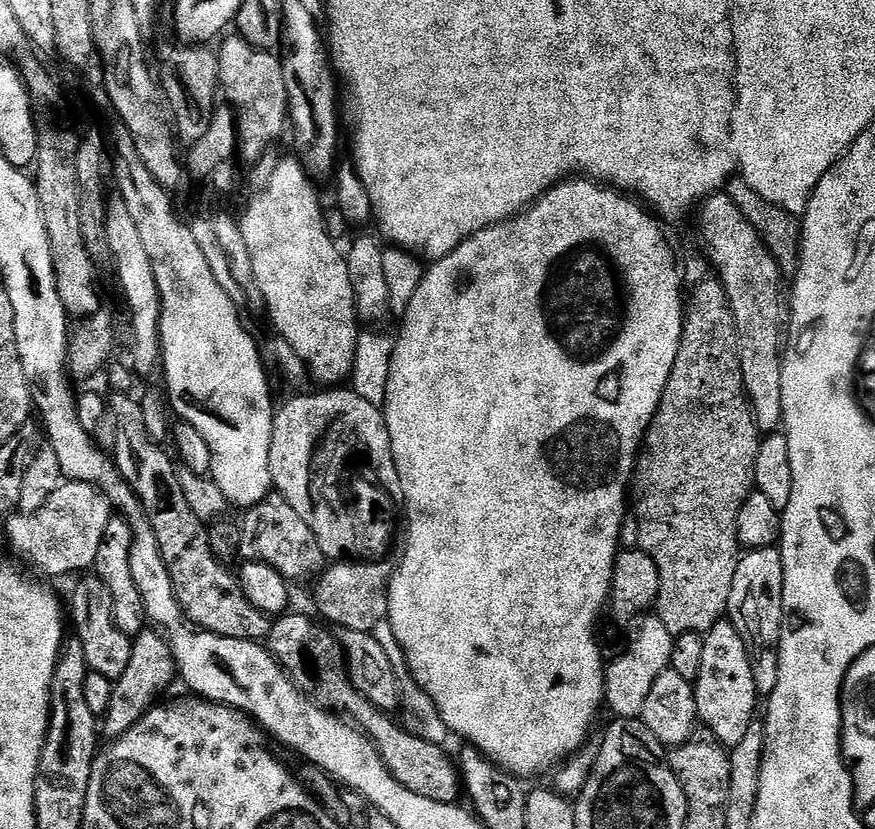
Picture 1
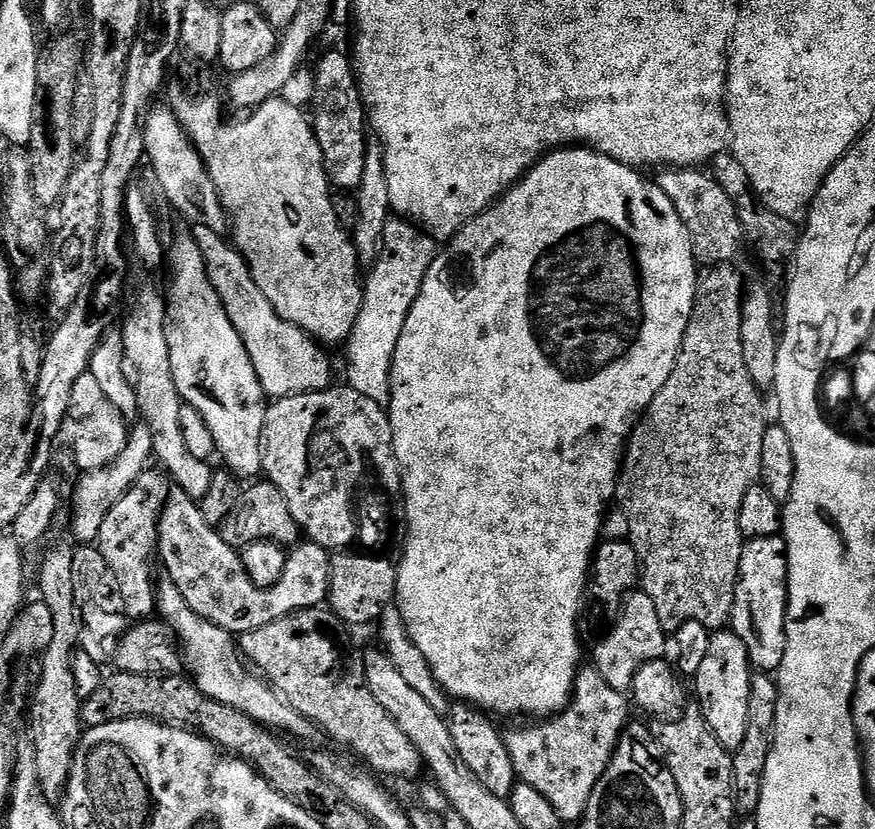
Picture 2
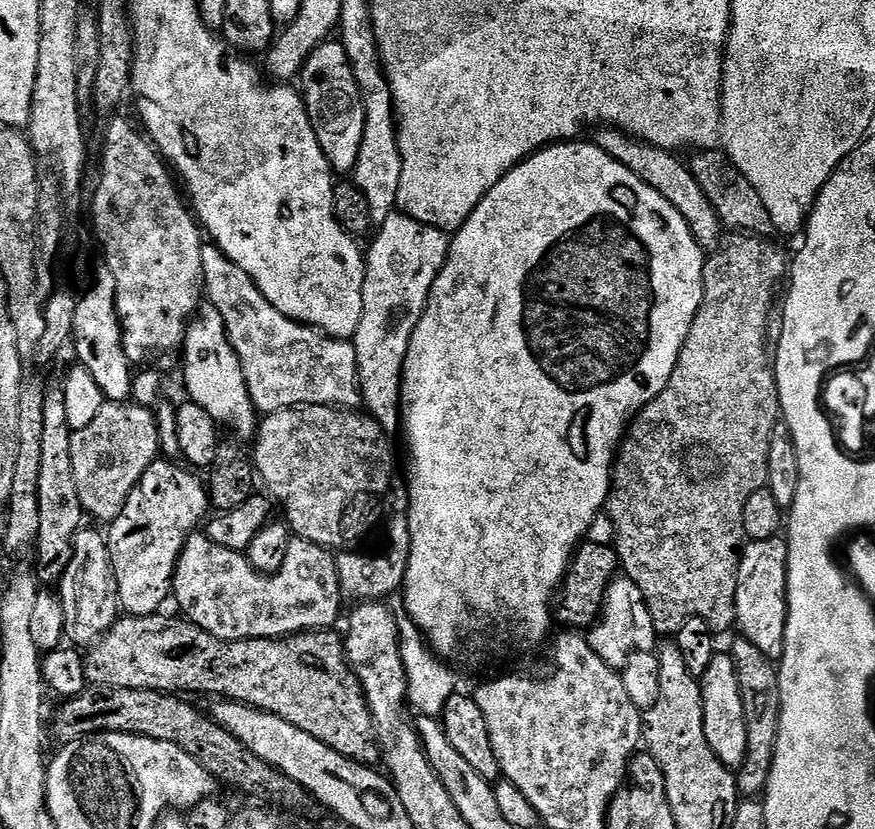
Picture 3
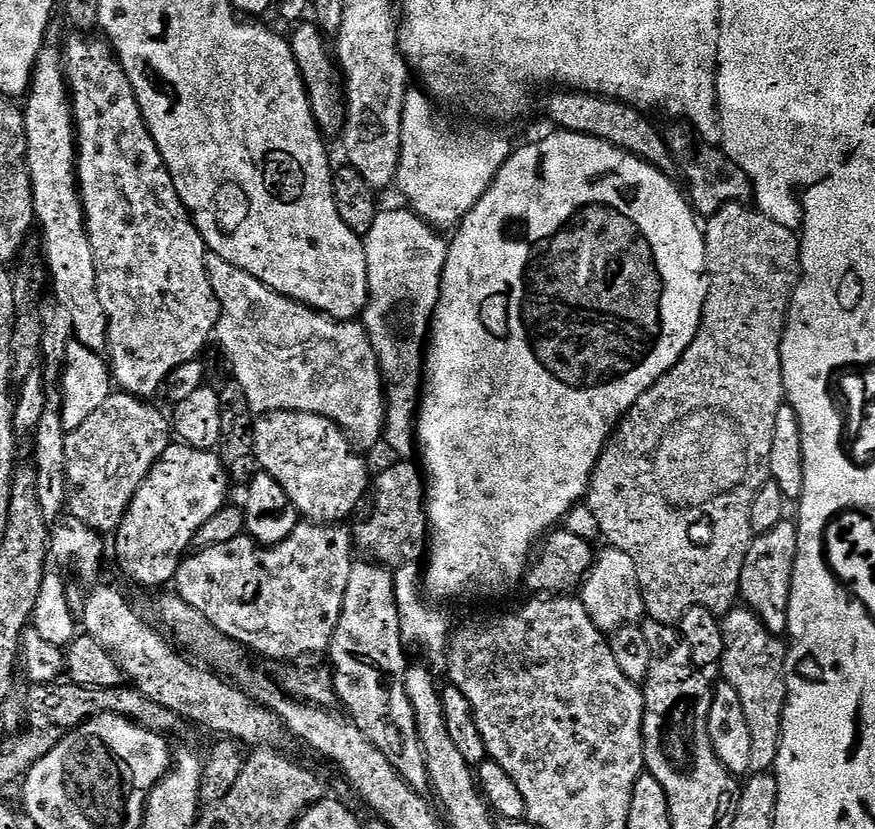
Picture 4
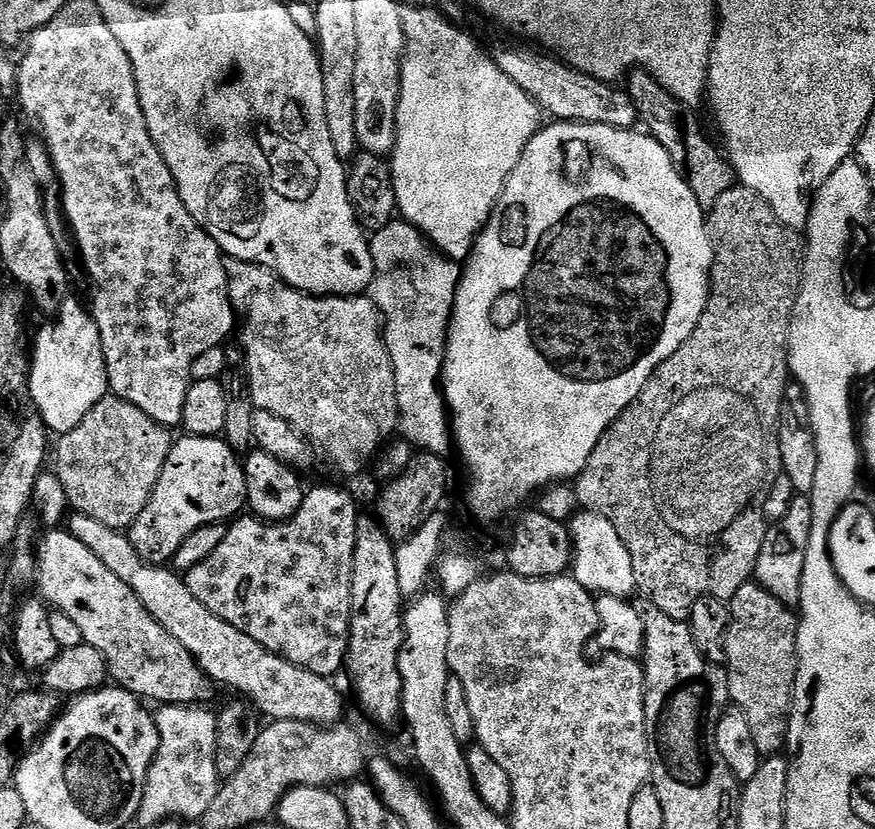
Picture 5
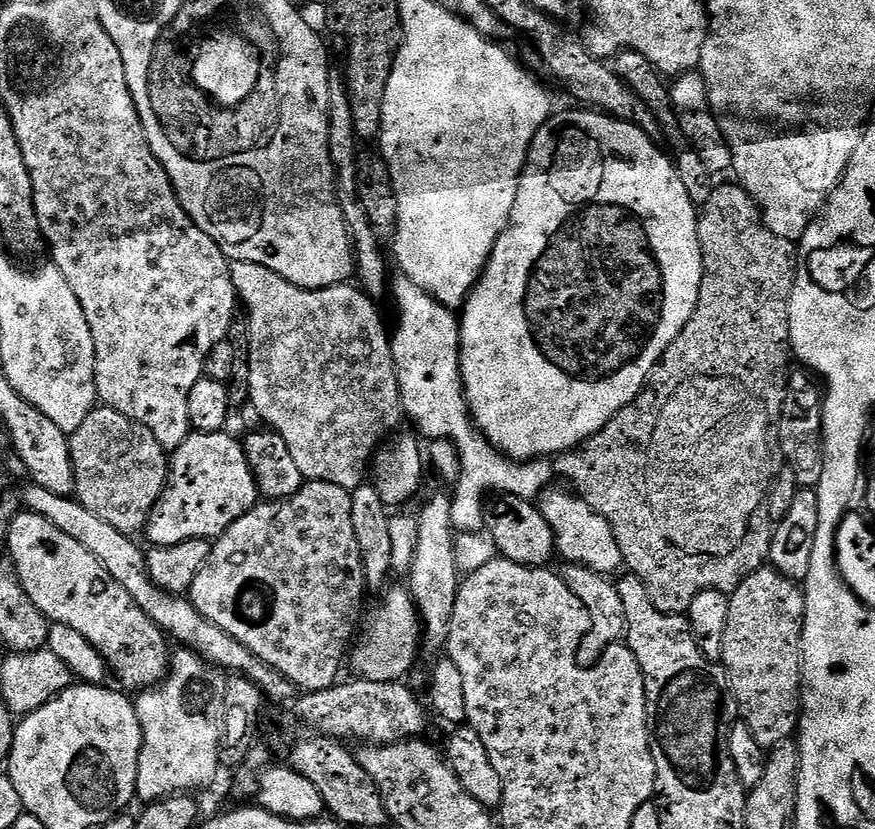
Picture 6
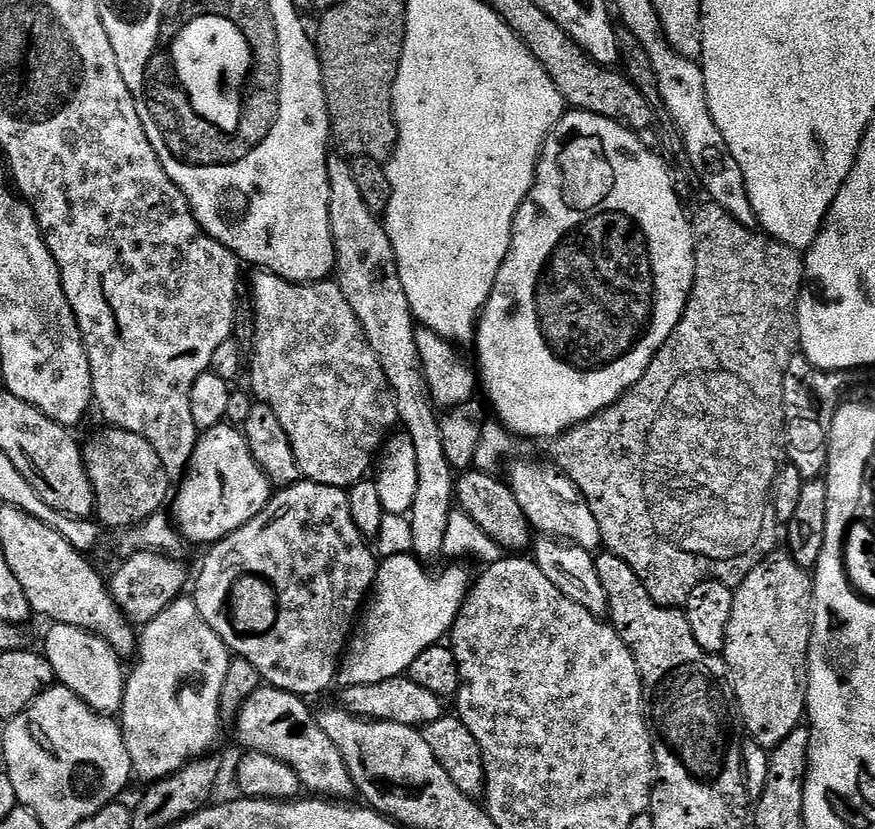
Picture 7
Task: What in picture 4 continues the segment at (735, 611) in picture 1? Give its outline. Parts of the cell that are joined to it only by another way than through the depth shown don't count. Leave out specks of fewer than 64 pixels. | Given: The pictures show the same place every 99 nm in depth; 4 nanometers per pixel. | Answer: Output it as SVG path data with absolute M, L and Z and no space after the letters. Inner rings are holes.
M787 521L774 530L757 535L750 543L744 566L740 572L741 601L760 617L774 635L783 635L788 627L788 599L791 596L792 571L796 565L797 547L786 548L786 536L794 532Z

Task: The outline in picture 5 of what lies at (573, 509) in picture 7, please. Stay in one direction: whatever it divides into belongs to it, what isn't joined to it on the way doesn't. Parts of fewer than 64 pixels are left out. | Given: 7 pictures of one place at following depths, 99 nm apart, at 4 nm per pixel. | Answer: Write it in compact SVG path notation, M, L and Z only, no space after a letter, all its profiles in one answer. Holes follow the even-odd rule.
M580 510L570 520L570 531L574 541L574 559L570 572L576 581L593 594L631 597L631 592L638 588L636 565L626 543L622 542L618 530L614 528L614 522L608 521L601 512Z

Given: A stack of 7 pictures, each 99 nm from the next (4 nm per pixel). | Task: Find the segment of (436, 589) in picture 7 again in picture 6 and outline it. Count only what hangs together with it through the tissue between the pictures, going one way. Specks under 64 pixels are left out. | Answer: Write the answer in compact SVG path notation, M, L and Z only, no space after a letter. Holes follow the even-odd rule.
M407 587L392 588L384 596L384 601L363 617L362 627L354 640L350 652L350 668L361 680L370 682L397 682L405 679L404 675L412 668L416 660L416 651L422 648L422 625L412 601L412 593Z

